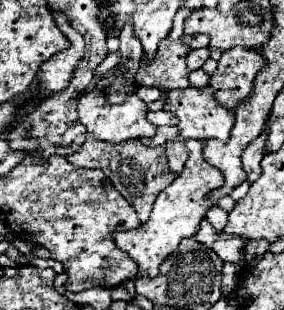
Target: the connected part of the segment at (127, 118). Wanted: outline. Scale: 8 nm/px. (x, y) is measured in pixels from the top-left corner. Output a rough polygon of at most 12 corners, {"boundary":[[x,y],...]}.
{"boundary":[[105,74],[77,106],[79,122],[103,142],[155,136],[147,104],[129,96],[107,104]]}

